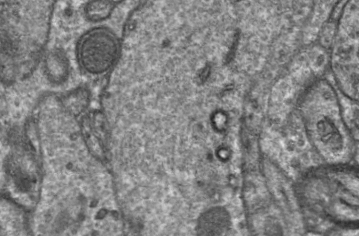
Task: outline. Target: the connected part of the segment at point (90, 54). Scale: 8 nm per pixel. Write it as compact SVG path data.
M97 28L81 37L78 59L85 74L92 80L108 76L120 54L120 41L108 29Z

